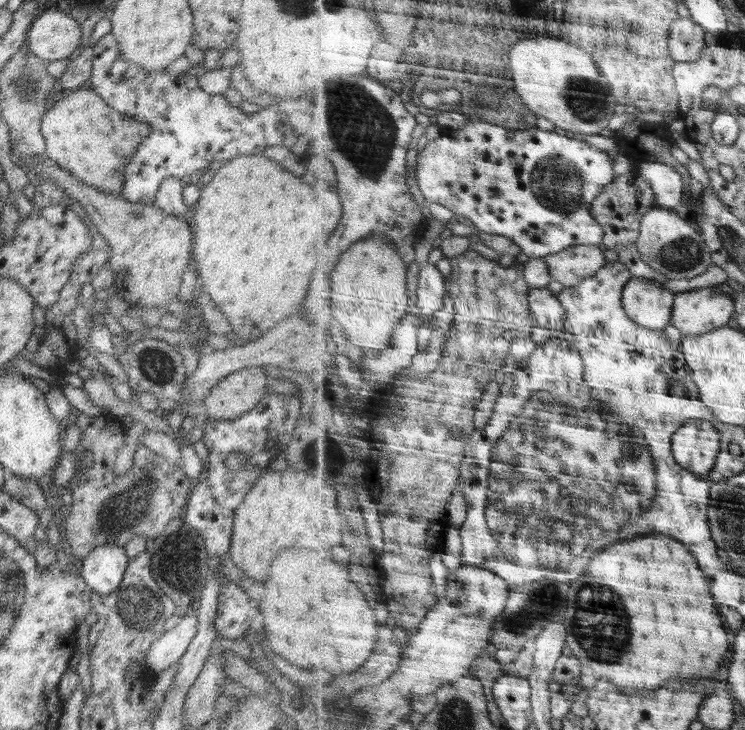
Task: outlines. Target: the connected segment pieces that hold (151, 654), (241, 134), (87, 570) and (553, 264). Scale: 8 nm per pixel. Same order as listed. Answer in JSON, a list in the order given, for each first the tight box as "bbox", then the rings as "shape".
[{"bbox":[145,610,197,673],"shape":[[[197,610],[184,615],[177,625],[164,631],[163,635],[150,645],[145,654],[145,666],[160,673],[170,668],[174,662],[178,663],[194,638],[197,626]]]},{"bbox":[84,33,266,205],"shape":[[[111,33],[102,36],[91,46],[94,51],[92,72],[84,87],[89,87],[98,93],[115,112],[138,120],[151,130],[123,166],[124,186],[120,196],[126,200],[152,205],[160,183],[165,178],[181,179],[197,171],[208,170],[212,162],[229,161],[237,156],[263,154],[266,146],[256,146],[262,144],[260,142],[262,126],[258,128],[256,122],[250,122],[248,114],[238,107],[230,106],[224,95],[207,95],[202,91],[198,84],[200,70],[182,72],[178,75],[178,82],[176,82],[176,75],[167,74],[165,70],[148,72],[138,64],[127,63],[118,56],[118,42]]]},{"bbox":[79,545,128,596],"shape":[[[100,545],[82,559],[79,575],[93,592],[107,596],[120,586],[128,563],[124,547]]]},{"bbox":[545,245,609,287],"shape":[[[580,245],[548,256],[545,260],[549,264],[553,280],[563,283],[565,287],[575,287],[591,276],[596,276],[609,263],[604,250],[603,245]]]}]

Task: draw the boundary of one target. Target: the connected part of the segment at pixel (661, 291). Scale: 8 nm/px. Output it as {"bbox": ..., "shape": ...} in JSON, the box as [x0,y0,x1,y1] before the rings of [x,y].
{"bbox":[624,277,677,330],"shape":[[[634,277],[625,288],[624,304],[630,318],[649,329],[662,330],[673,324],[677,294],[660,283]]]}

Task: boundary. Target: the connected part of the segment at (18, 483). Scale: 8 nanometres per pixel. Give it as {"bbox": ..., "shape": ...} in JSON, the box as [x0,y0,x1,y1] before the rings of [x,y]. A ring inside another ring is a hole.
{"bbox":[3,473,48,516],"shape":[[[11,473],[6,474],[5,478],[3,492],[12,495],[24,506],[30,507],[30,510],[38,516],[42,515],[43,511],[48,508],[48,502],[44,498],[41,486],[37,485],[37,481],[22,480]]]}

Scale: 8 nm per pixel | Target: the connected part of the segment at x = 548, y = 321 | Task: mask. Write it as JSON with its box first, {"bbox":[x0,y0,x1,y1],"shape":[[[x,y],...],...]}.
{"bbox":[529,287,566,332],"shape":[[[548,287],[533,289],[529,294],[530,306],[542,327],[554,332],[565,327],[566,309],[559,295]]]}

